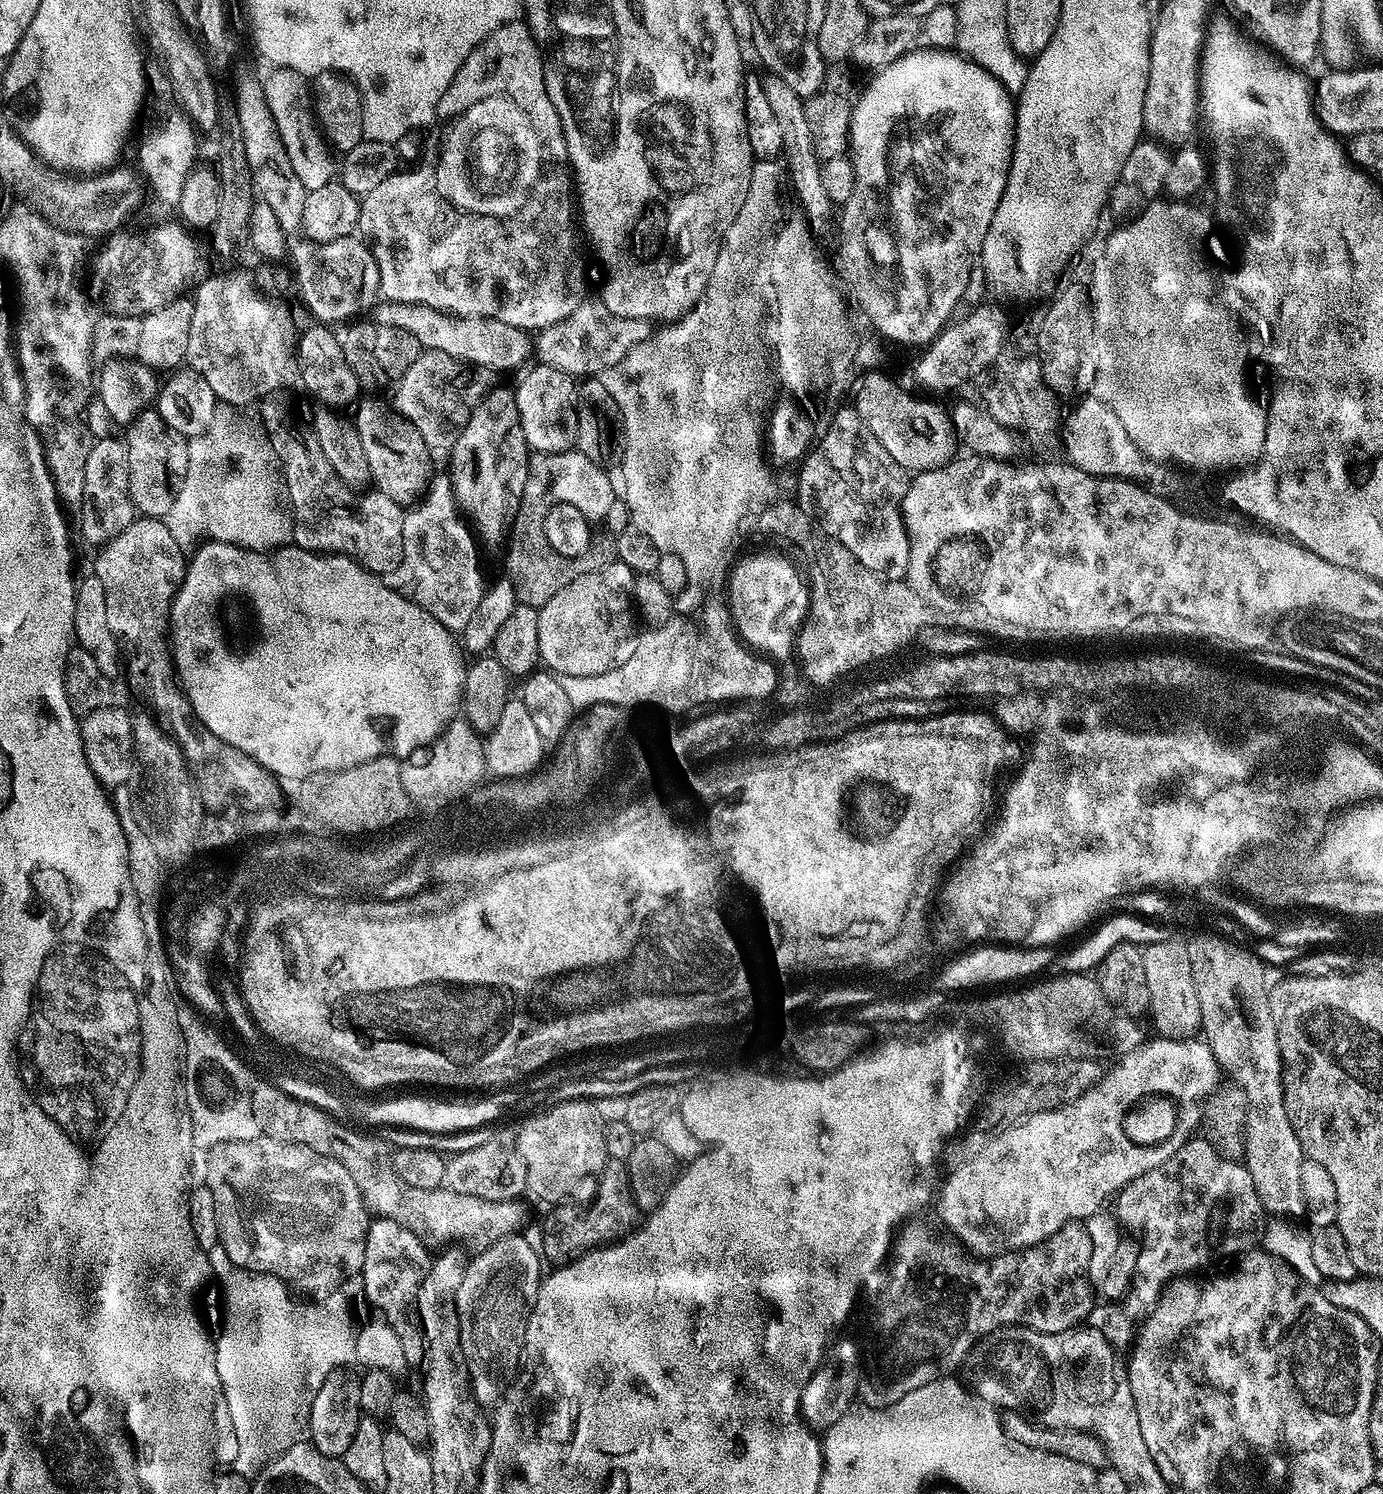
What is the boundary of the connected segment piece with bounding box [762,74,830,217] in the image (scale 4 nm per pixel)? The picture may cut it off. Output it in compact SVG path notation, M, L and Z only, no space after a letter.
M771 74L763 77L764 90L766 92L766 99L769 103L772 112L775 115L776 120L782 130L782 146L784 151L782 153L783 159L788 159L788 172L786 168L786 176L792 179L792 188L796 191L796 196L800 199L801 204L804 206L809 217L820 216L827 208L830 208L830 201L826 198L826 190L822 187L822 180L820 174L820 165L822 163L819 156L816 155L814 150L814 142L810 138L810 126L806 123L806 110L804 109L804 100L798 94L794 94L794 90L790 90L787 82L782 82L782 78L773 76Z

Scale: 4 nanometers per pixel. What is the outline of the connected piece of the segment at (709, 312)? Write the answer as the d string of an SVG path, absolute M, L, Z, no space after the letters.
M756 160L755 163L753 163L752 169L750 170L750 190L746 190L746 202L742 202L742 210L738 210L738 218L734 218L734 222L730 222L730 230L728 230L724 235L724 243L718 250L718 262L714 262L714 270L710 270L710 278L708 279L706 290L704 291L704 297L700 299L699 303L696 304L696 307L692 309L691 313L679 322L672 322L667 326L661 327L664 329L662 329L657 336L655 333L649 335L648 339L638 342L624 355L622 359L619 360L617 364L605 369L605 371L599 373L598 376L602 382L602 386L606 386L607 392L610 393L610 398L614 398L614 402L618 402L618 410L620 411L620 417L624 423L624 458L618 465L618 471L620 471L621 478L624 479L624 492L622 488L622 499L628 507L628 518L631 527L642 530L642 534L646 534L646 538L650 538L650 542L654 542L654 546L659 550L659 552L673 552L674 554L678 554L678 558L682 558L682 563L686 566L686 578L688 581L686 582L686 586L683 590L675 593L674 596L674 608L677 613L692 614L701 607L703 601L700 599L700 588L704 588L704 583L713 579L713 577L717 575L716 567L719 566L720 559L724 556L724 551L733 547L734 543L729 539L729 537L732 536L732 530L736 527L736 520L740 518L741 513L745 513L746 510L750 510L751 508L755 508L757 510L763 509L764 500L770 500L772 503L775 503L775 500L772 499L772 484L777 480L777 477L774 475L774 472L771 472L771 470L768 469L768 464L764 461L764 450L766 454L766 417L769 415L770 409L773 407L774 401L778 396L778 391L776 392L776 388L778 389L778 376L774 371L774 356L770 351L770 344L768 348L767 342L764 341L764 323L766 323L767 320L769 323L770 317L773 315L776 307L776 291L774 290L774 278L772 277L772 247L776 241L778 225L781 223L780 176L782 180L781 169L779 172L779 170L775 168L776 166L777 165L775 163L772 163L769 160Z

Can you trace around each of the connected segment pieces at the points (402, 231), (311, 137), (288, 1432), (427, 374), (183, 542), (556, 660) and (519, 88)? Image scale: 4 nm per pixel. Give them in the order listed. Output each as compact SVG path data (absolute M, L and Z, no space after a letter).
M431 163L422 165L417 172L403 172L386 178L386 182L378 182L378 186L374 186L374 190L367 192L360 200L358 232L374 254L374 262L378 262L380 295L384 300L428 305L443 312L464 316L485 316L494 318L498 322L506 322L506 326L525 330L539 330L554 322L562 322L570 314L574 314L574 310L578 310L578 306L586 298L587 292L584 291L588 288L588 280L584 277L585 257L572 260L572 240L532 240L532 236L528 236L528 240L520 240L520 236L512 235L512 228L509 225L504 225L507 223L501 217L471 215L453 205L442 193L437 191L436 170Z
M272 68L269 73L269 76L263 77L266 106L274 118L274 125L278 128L278 134L299 181L307 193L333 183L338 176L338 164L337 161L332 161L330 145L318 127L309 77L289 68Z
M222 1247L207 1249L208 1261L214 1280L220 1283L224 1295L224 1321L220 1333L215 1333L216 1365L222 1390L226 1394L226 1406L230 1410L230 1422L234 1426L234 1438L238 1440L238 1454L230 1468L241 1478L255 1478L274 1458L286 1454L292 1444L299 1444L308 1436L308 1419L314 1394L322 1388L322 1382L331 1372L351 1365L356 1359L357 1325L352 1325L352 1308L337 1290L327 1297L328 1309L315 1308L315 1303L292 1304L291 1295L280 1300L282 1281L266 1272L251 1272L234 1266Z
M425 348L415 362L398 378L395 411L401 412L411 424L418 426L418 434L433 450L450 450L454 446L454 433L463 428L477 402L497 383L497 373L490 368L473 367L459 372L458 362L442 350Z
M217 411L203 436L197 436L194 442L189 443L188 476L174 498L174 506L170 506L167 516L163 517L173 544L181 550L191 549L201 542L215 542L248 548L251 552L269 553L289 543L292 513L286 499L280 460L267 435L236 412L239 411Z
M613 559L590 574L582 574L574 578L574 582L562 586L562 590L558 590L542 605L538 609L540 617L536 627L536 648L540 651L543 667L560 676L602 674L615 667L622 656L620 647L627 642L628 635L632 632L634 608L630 603L629 588L633 580L632 569L627 568L621 560Z
M524 22L504 24L494 30L462 62L454 82L446 90L449 102L466 100L473 102L488 99L491 96L504 96L512 100L528 113L528 118L535 131L540 128L562 128L558 110L550 102L546 82L544 81L544 57L532 36L532 30Z

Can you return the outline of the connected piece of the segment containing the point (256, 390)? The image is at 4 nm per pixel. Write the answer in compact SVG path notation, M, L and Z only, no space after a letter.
M251 271L220 272L217 276L206 276L194 288L194 318L190 318L190 334L186 342L187 367L200 372L202 378L210 382L210 390L214 390L217 401L224 403L225 400L228 406L255 405L261 398L279 393L276 392L279 388L296 384L298 364L294 359L294 349L298 343L298 329L292 321L291 310L279 304L276 301L279 299L262 294Z

